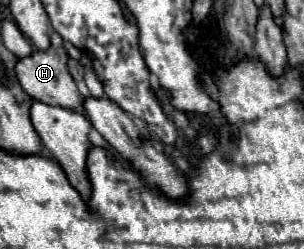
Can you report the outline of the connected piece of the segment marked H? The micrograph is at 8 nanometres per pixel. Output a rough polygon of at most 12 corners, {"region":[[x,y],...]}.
{"region":[[64,40],[18,58],[16,78],[32,98],[78,108],[84,96],[66,70]]}

